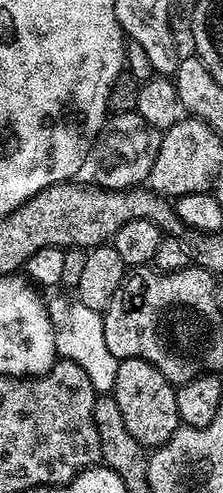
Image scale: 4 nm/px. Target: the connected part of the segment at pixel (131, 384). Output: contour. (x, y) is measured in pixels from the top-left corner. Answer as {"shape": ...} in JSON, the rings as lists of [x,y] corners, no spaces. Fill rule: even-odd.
{"shape":[[[126,357],[120,361],[118,375],[114,379],[114,387],[110,396],[118,403],[118,411],[122,411],[122,419],[126,419],[126,427],[130,427],[130,435],[138,439],[145,447],[164,445],[182,422],[178,415],[177,386],[158,371],[146,359]]]}

